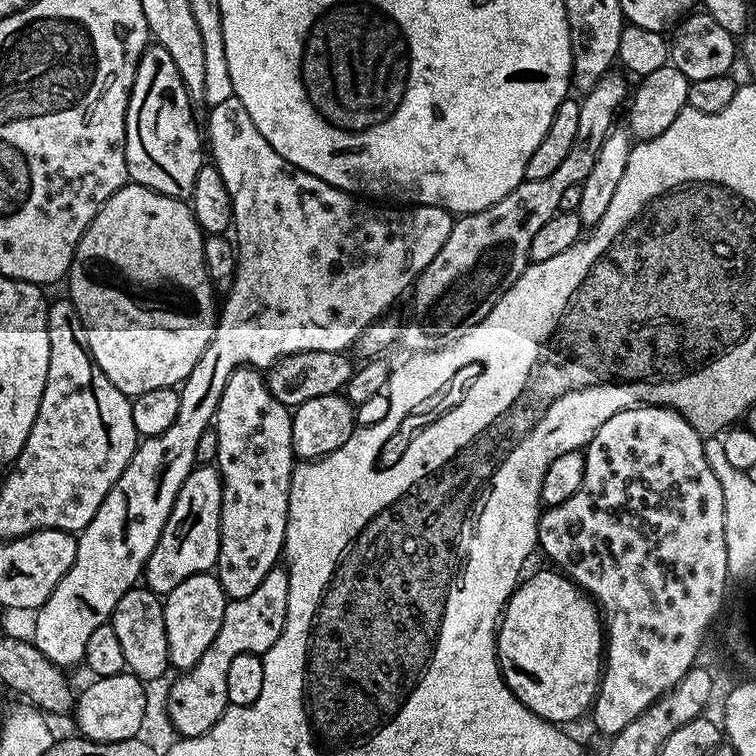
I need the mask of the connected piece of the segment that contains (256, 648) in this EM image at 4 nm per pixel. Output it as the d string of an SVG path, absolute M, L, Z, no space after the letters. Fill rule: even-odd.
M277 566L270 574L266 574L266 578L262 578L258 590L225 603L222 626L218 626L218 634L214 642L210 642L206 654L198 658L193 668L181 671L177 675L180 677L173 679L169 686L169 718L181 737L200 736L219 722L224 709L229 707L226 674L230 674L230 662L234 662L234 658L243 652L266 654L270 646L278 642L286 622L289 594L287 571Z

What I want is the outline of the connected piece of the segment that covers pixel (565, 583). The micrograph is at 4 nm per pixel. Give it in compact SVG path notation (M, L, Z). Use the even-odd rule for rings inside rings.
M556 570L551 571L552 572L536 572L529 580L527 577L527 579L517 587L516 591L508 597L508 603L502 613L502 619L498 624L496 655L500 662L500 670L505 684L507 684L509 690L511 690L535 716L541 716L543 720L564 722L560 720L576 720L583 712L585 715L595 701L596 689L600 687L600 677L602 675L602 620L598 615L597 605L593 603L585 593L581 592L567 576Z

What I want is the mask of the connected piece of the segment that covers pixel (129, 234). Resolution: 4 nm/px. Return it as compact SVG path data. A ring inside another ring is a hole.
M123 184L117 192L111 196L98 210L96 217L90 222L84 236L76 243L76 253L72 259L72 267L69 268L66 277L68 284L67 295L72 305L78 310L80 322L84 330L84 338L88 345L88 351L92 353L94 362L122 390L122 394L129 398L138 394L146 394L146 390L162 390L163 388L176 388L184 383L190 370L198 366L198 358L210 346L210 338L214 334L218 323L218 299L217 293L212 287L212 279L206 274L206 262L204 261L204 238L203 228L200 228L192 212L191 203L176 200L173 196L163 196L160 192L150 190L141 184Z

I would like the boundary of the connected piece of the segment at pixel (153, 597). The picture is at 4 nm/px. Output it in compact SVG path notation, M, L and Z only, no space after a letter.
M147 586L131 588L122 594L112 611L110 621L118 642L122 645L124 667L143 681L158 678L169 671L168 639L164 621L164 600Z

